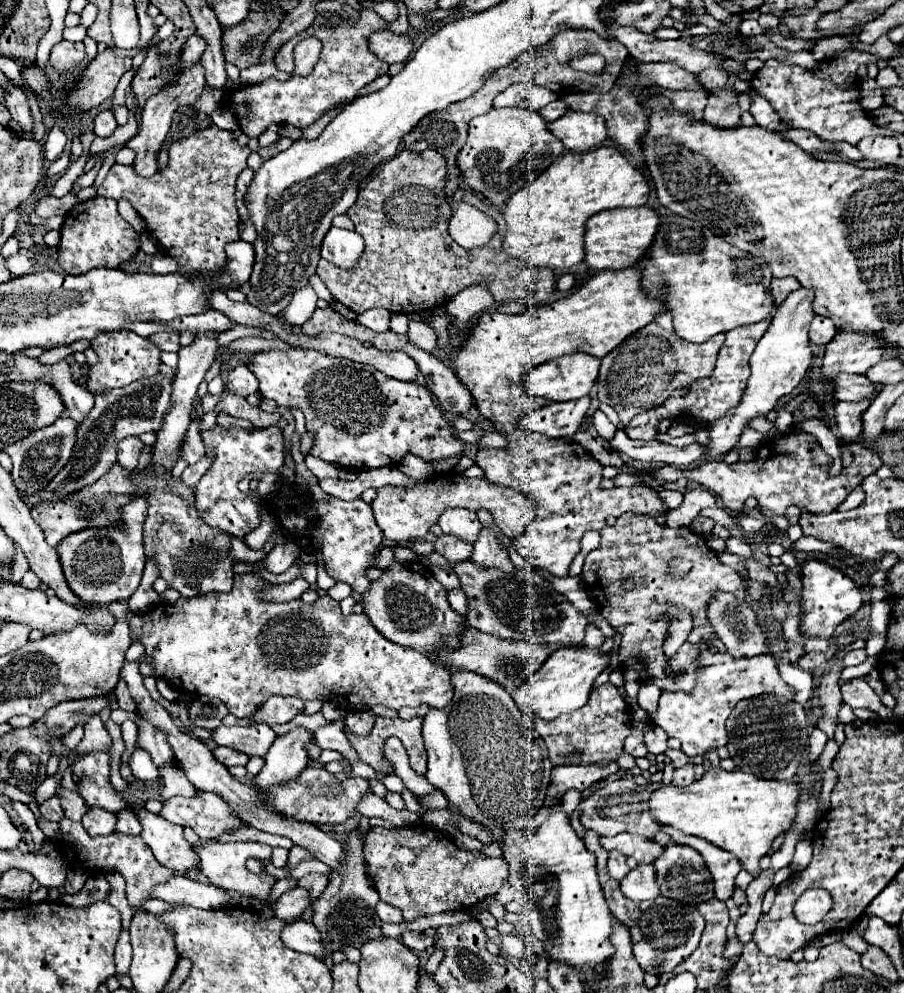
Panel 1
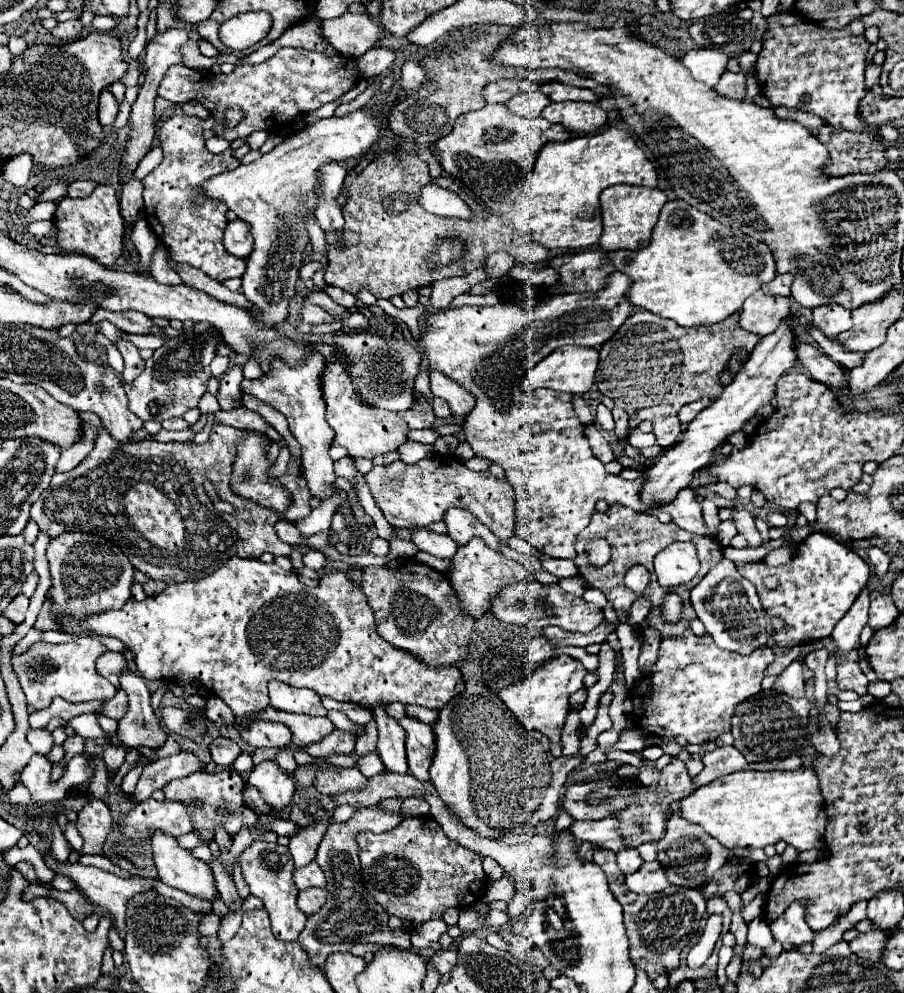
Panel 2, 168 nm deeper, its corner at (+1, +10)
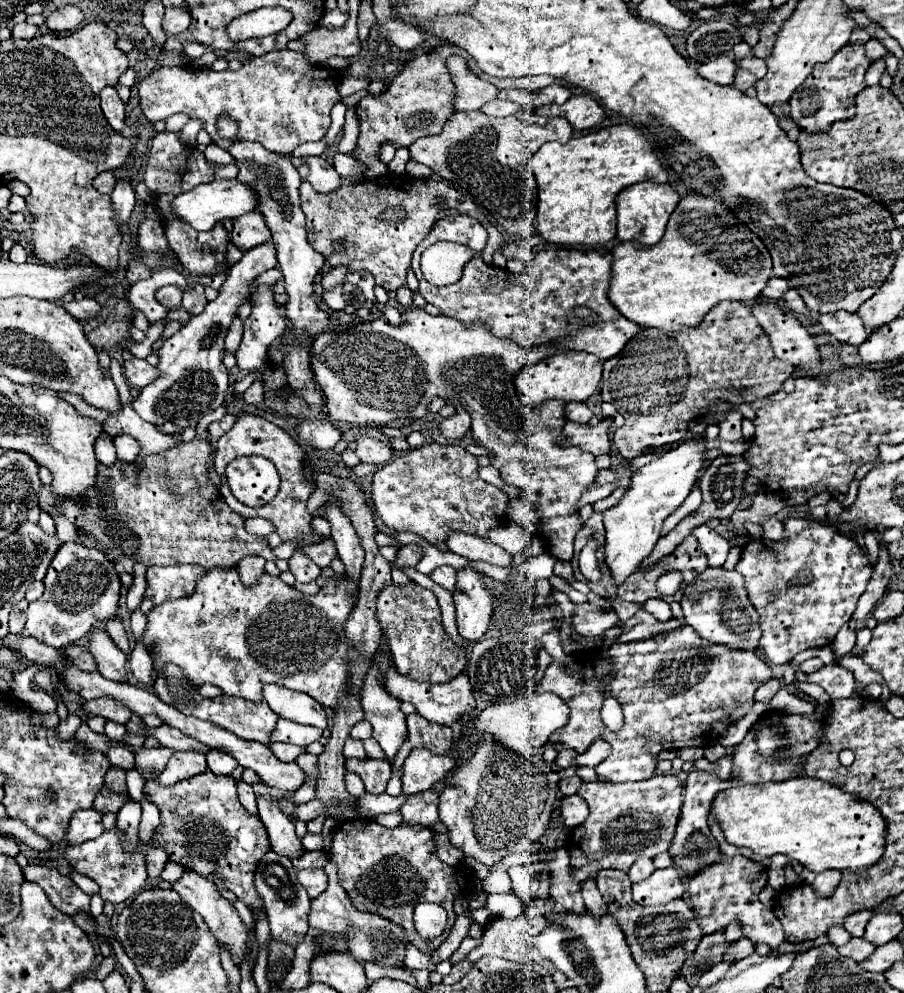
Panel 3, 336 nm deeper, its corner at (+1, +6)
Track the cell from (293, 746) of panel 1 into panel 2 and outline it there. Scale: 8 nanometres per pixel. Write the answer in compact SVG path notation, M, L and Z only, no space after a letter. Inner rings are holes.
M262 760L258 766L252 768L248 782L256 786L262 798L272 806L272 810L280 812L288 806L296 784L290 774L286 774L276 760Z

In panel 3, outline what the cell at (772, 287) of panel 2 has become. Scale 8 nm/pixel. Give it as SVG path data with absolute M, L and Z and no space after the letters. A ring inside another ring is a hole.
M770 276L768 284L764 286L764 292L762 296L766 298L774 298L774 300L780 300L788 290L788 282L784 278L778 278L778 276Z

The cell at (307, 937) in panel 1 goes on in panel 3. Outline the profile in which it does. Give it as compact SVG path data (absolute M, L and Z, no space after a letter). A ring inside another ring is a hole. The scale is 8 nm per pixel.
M270 850L262 858L262 866L264 866L264 874L256 872L254 884L256 884L258 894L264 900L264 908L266 908L266 916L268 916L268 922L270 922L272 938L280 940L284 944L296 946L296 944L300 944L300 940L308 932L308 912L310 912L308 894L304 892L304 886L298 882L296 868L288 858L278 856L276 852Z

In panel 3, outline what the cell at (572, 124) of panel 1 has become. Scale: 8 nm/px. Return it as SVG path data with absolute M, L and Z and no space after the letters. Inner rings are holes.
M574 94L566 104L554 105L559 107L557 116L566 118L574 130L590 130L604 120L604 108L590 94Z

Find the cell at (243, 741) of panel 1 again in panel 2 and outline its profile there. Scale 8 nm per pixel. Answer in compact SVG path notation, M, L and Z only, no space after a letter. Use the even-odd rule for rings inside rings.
M254 720L246 728L238 728L238 734L250 746L284 746L292 740L288 726L266 720Z

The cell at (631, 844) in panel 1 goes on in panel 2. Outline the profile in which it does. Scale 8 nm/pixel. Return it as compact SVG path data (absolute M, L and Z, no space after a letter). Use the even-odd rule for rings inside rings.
M616 816L604 818L604 820L588 820L588 822L574 822L570 826L570 832L578 840L588 840L592 844L600 844L604 848L610 848L614 852L624 848L624 840L620 840L618 832L618 820Z

